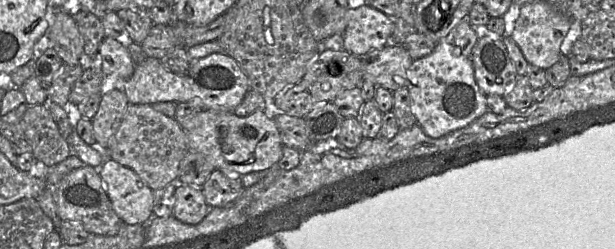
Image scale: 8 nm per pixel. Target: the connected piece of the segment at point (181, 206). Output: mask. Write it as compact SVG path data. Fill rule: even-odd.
M177 183L173 217L183 223L195 225L206 216L209 209L201 188Z

